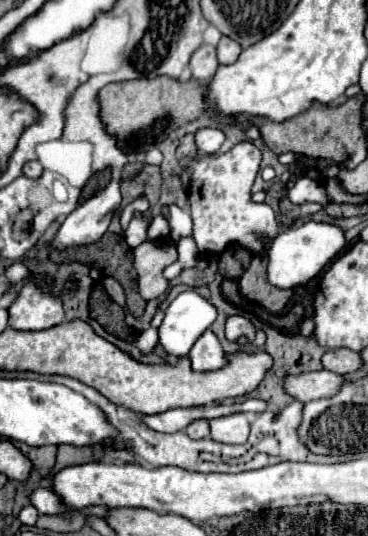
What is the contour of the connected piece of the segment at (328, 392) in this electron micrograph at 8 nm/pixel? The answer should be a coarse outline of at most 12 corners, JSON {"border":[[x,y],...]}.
{"border":[[330,370],[288,376],[284,390],[302,402],[332,398],[344,376]]}

